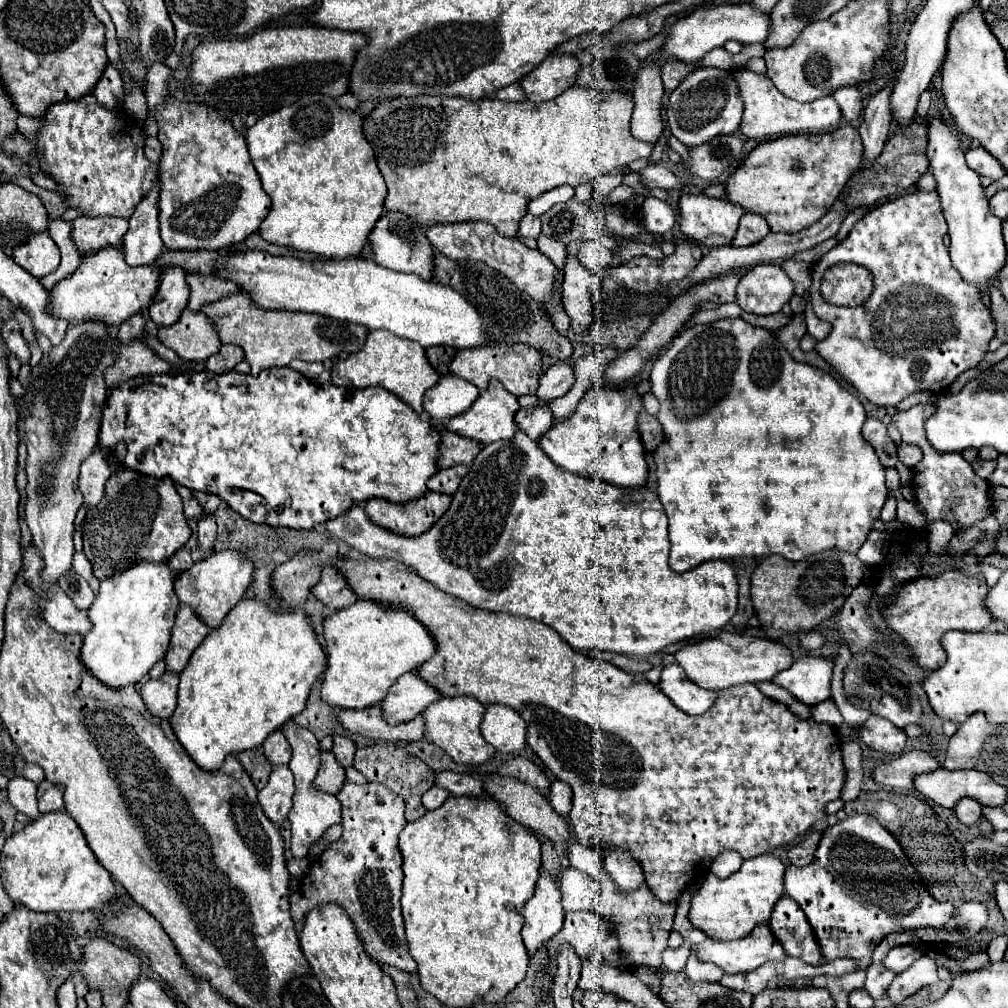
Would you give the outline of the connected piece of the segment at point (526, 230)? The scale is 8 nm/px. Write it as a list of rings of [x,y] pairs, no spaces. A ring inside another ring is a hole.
[[[527,214],[521,222],[519,222],[519,232],[517,236],[523,238],[537,238],[541,234],[541,220],[533,214]]]

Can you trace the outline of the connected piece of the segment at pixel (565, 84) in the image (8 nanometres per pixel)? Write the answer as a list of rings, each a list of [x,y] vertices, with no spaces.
[[[549,54],[531,74],[521,80],[521,86],[531,102],[547,102],[571,88],[579,70],[581,64],[575,56]]]

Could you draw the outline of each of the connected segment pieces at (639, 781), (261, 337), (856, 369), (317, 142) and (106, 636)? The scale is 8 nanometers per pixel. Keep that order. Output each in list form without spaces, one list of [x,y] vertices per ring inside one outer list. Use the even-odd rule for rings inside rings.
[[[339,558],[335,562],[337,572],[347,580],[349,588],[357,594],[361,600],[375,600],[379,604],[385,604],[387,608],[397,606],[407,610],[415,620],[419,620],[429,634],[435,640],[435,654],[417,668],[417,674],[437,688],[441,696],[473,696],[479,700],[483,706],[485,704],[503,704],[513,708],[525,722],[527,722],[527,744],[533,748],[533,752],[545,762],[545,766],[555,774],[555,778],[567,782],[573,790],[573,808],[569,814],[571,826],[575,828],[577,840],[585,846],[615,846],[615,848],[625,848],[631,850],[633,856],[641,862],[641,868],[645,872],[645,880],[653,894],[663,900],[671,902],[677,900],[681,890],[689,884],[695,884],[703,880],[709,872],[709,864],[717,852],[723,850],[737,850],[741,852],[743,858],[753,858],[759,854],[767,854],[779,846],[787,846],[795,842],[797,836],[803,836],[813,822],[825,816],[825,804],[831,800],[837,800],[843,788],[843,778],[845,778],[845,768],[841,762],[841,750],[839,750],[839,738],[835,730],[828,724],[819,724],[813,720],[797,720],[785,704],[779,704],[767,696],[763,696],[755,684],[737,684],[737,688],[725,688],[725,692],[719,692],[717,704],[705,712],[705,716],[685,716],[661,690],[657,690],[643,674],[629,674],[619,670],[617,666],[595,660],[589,656],[579,654],[573,650],[551,626],[543,622],[535,622],[529,618],[519,618],[513,614],[495,614],[487,610],[477,610],[459,598],[453,598],[445,592],[441,592],[437,586],[429,584],[427,580],[421,580],[417,572],[411,572],[409,566],[397,562],[397,560],[377,560],[377,558],[361,558],[361,560],[351,560],[351,558]]]
[[[243,292],[205,304],[201,312],[215,324],[221,344],[237,344],[243,348],[253,376],[257,376],[265,368],[289,366],[289,362],[295,358],[307,362],[323,362],[327,358],[337,358],[341,352],[357,352],[363,348],[369,332],[365,326],[341,320],[333,322],[331,318],[321,314],[261,310],[253,306]]]
[[[915,190],[903,198],[889,200],[875,210],[867,212],[849,232],[845,240],[841,240],[835,248],[831,248],[819,262],[811,268],[811,306],[819,320],[831,322],[831,332],[825,340],[815,344],[819,356],[829,362],[849,384],[857,388],[869,402],[875,406],[897,406],[903,398],[913,392],[933,392],[949,388],[949,384],[969,368],[975,368],[983,362],[989,352],[989,342],[995,336],[995,324],[989,316],[987,306],[981,302],[981,292],[977,286],[967,284],[959,272],[953,268],[949,250],[943,244],[947,234],[947,224],[941,214],[941,204],[937,200],[937,192],[921,192]],[[839,262],[855,262],[865,266],[873,274],[875,290],[873,296],[855,308],[831,306],[821,294],[821,276],[827,268]]]
[[[309,94],[287,108],[259,118],[257,124],[247,130],[251,160],[261,176],[263,190],[273,202],[271,212],[257,230],[267,242],[335,260],[361,254],[369,232],[383,214],[387,196],[385,180],[373,160],[373,148],[365,140],[361,124],[363,116],[339,108],[331,96]]]
[[[139,562],[127,572],[101,580],[99,596],[89,608],[93,628],[83,636],[81,664],[107,688],[119,690],[141,684],[155,662],[165,658],[179,600],[173,592],[175,576],[165,562]]]

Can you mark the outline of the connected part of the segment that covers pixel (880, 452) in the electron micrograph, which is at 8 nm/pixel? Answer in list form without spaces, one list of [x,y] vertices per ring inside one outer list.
[[[867,418],[861,434],[875,448],[875,452],[877,452],[877,456],[885,468],[893,468],[897,464],[897,448],[893,444],[893,440],[889,438],[887,428],[883,426],[881,420]]]

